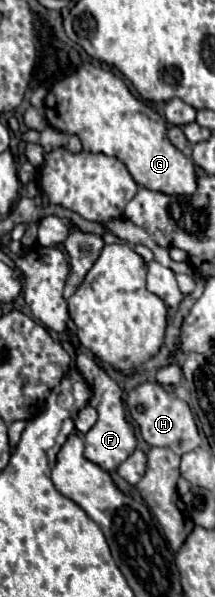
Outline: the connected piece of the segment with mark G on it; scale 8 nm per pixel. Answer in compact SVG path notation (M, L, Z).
M85 62L73 74L57 80L45 98L45 118L55 130L65 132L69 136L79 136L85 152L119 158L139 186L163 194L193 194L193 190L197 188L193 162L169 142L165 120L149 104L137 100L127 88L127 84L111 70Z

